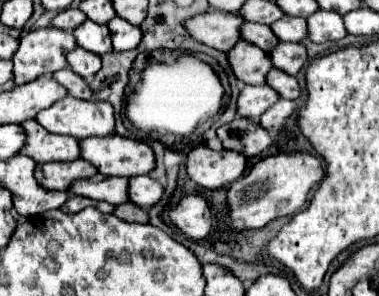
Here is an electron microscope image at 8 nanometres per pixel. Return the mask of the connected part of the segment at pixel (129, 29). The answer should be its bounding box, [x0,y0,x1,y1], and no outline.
[108,17,142,51]

